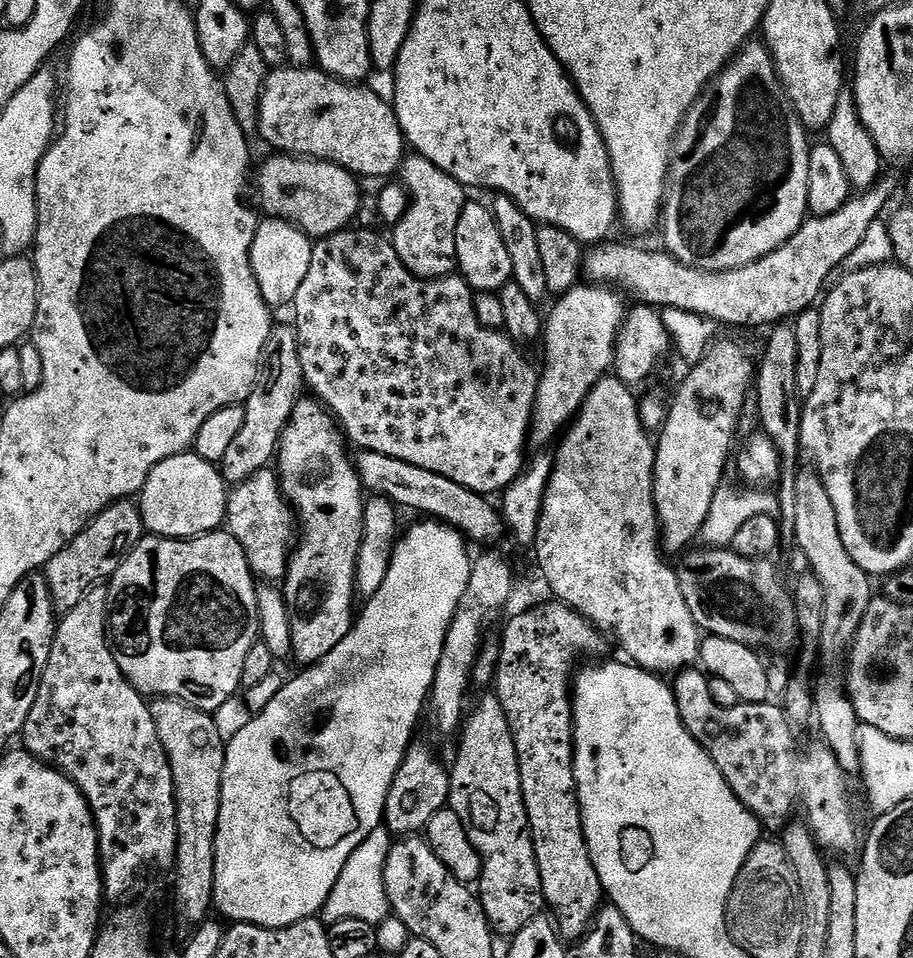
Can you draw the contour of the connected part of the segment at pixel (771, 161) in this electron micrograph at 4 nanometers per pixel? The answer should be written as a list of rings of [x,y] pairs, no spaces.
[[[753,38],[733,56],[732,60],[716,79],[700,93],[694,106],[686,114],[680,124],[676,141],[672,143],[672,158],[668,169],[668,186],[664,193],[664,206],[662,209],[662,229],[664,228],[664,244],[671,255],[675,256],[682,264],[692,268],[700,268],[704,272],[725,272],[741,268],[754,261],[762,259],[766,254],[778,250],[784,243],[803,226],[808,210],[808,187],[810,186],[810,133],[803,122],[798,118],[794,106],[780,81],[776,63],[767,43]]]

